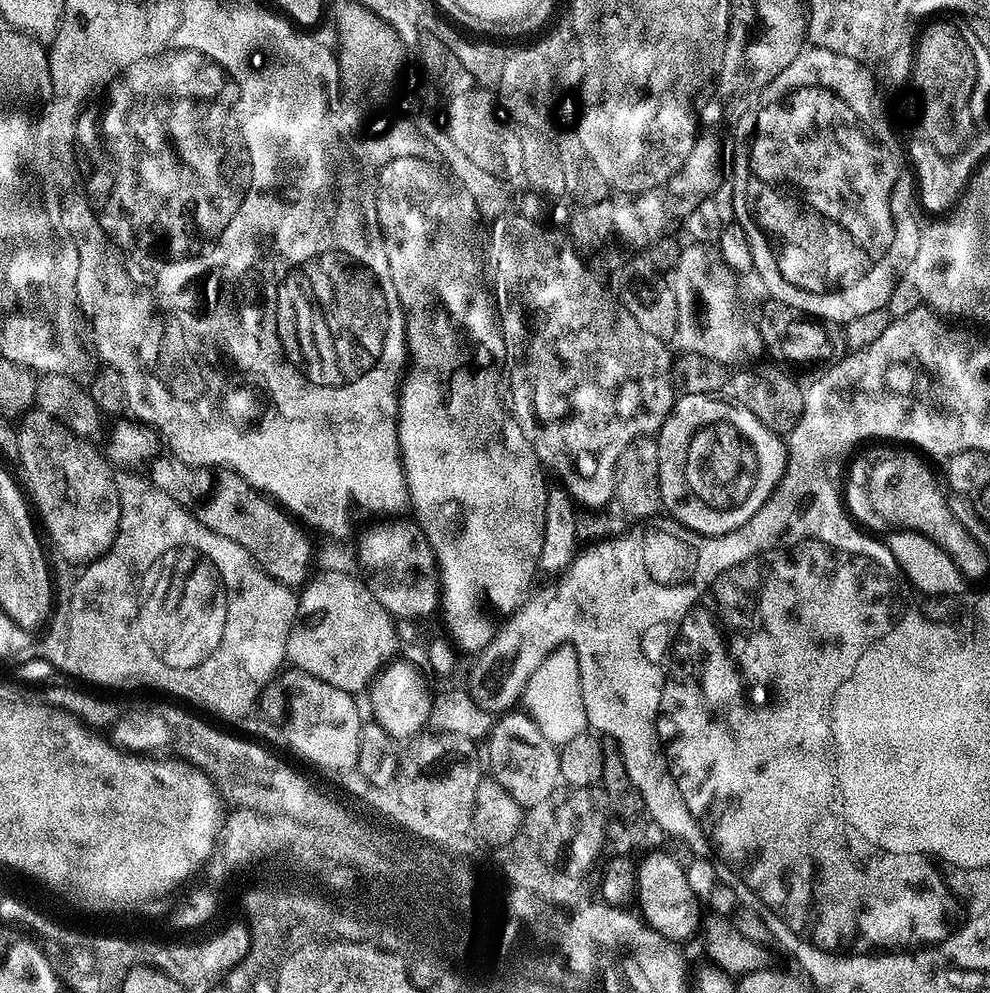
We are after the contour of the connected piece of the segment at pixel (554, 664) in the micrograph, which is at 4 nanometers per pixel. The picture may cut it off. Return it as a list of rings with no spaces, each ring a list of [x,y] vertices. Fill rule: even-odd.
[[[562,644],[552,652],[534,670],[528,679],[522,697],[523,707],[531,717],[538,730],[551,744],[561,745],[570,742],[570,738],[578,738],[589,727],[586,706],[582,706],[582,682],[580,681],[580,667],[578,654],[572,645]]]

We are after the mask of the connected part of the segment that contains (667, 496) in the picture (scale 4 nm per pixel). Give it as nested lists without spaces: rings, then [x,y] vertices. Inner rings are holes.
[[[706,394],[680,396],[655,437],[663,511],[668,511],[675,523],[700,536],[721,536],[750,522],[750,518],[754,518],[758,509],[768,501],[788,465],[785,441],[777,433],[770,431],[757,416],[750,414],[750,410],[720,399],[724,398]]]

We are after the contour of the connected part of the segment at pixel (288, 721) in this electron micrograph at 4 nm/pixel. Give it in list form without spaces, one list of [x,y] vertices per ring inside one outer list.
[[[284,670],[263,689],[262,700],[268,703],[264,708],[266,715],[280,716],[284,712],[284,736],[302,759],[329,768],[334,774],[356,768],[362,718],[353,693],[338,690],[338,686],[330,686],[330,682],[322,682],[305,672]]]

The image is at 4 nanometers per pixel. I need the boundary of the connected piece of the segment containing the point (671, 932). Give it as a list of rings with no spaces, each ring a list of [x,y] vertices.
[[[656,852],[648,856],[638,864],[637,895],[639,915],[649,928],[653,928],[658,934],[662,934],[667,940],[681,942],[688,940],[696,931],[702,928],[700,918],[700,904],[696,901],[696,892],[684,873],[684,868],[672,856],[664,852]]]

